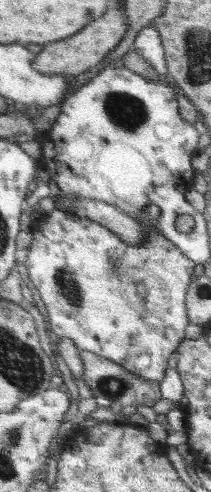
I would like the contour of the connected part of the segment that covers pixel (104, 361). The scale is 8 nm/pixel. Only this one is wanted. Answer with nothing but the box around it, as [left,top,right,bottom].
[79,350,161,407]

